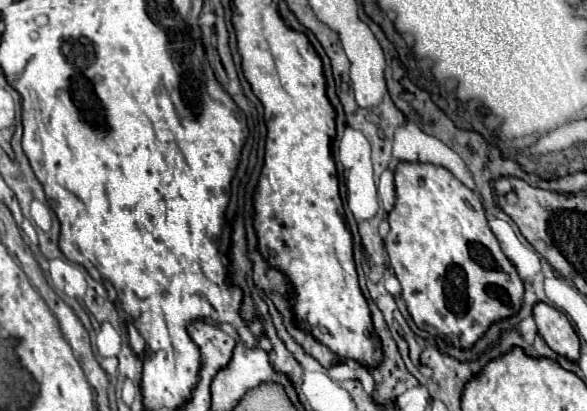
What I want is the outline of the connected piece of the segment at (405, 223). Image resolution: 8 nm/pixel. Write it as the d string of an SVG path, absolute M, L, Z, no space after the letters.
M398 162L394 168L396 202L388 212L390 232L384 240L390 266L402 284L402 298L416 326L446 338L460 348L470 348L494 320L516 314L522 306L524 284L512 262L504 256L496 236L488 228L480 196L466 188L450 170L438 164Z

